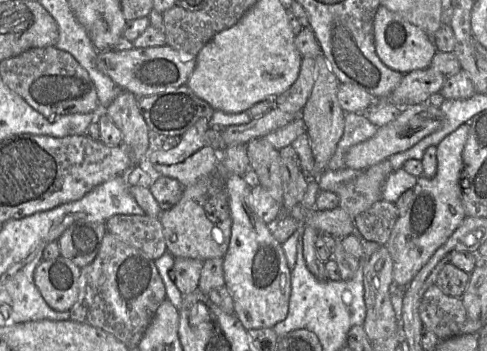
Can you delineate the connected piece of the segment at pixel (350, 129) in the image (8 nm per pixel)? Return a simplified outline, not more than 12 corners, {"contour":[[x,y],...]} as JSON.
{"contour":[[346,113],[343,135],[327,164],[346,166],[347,150],[373,137],[366,114]]}

